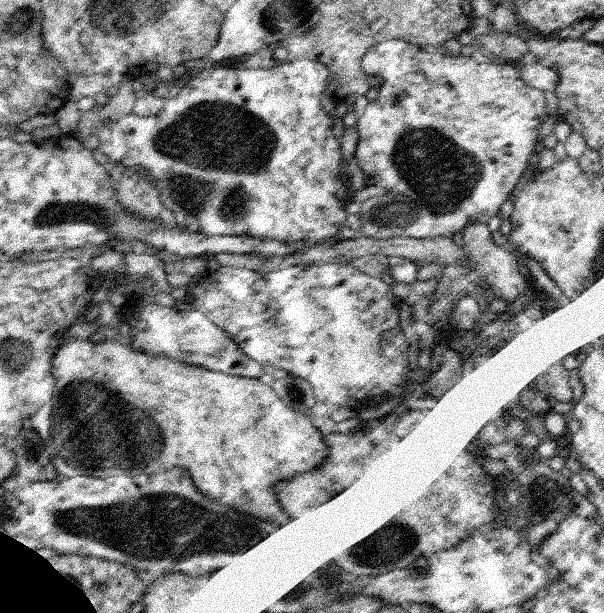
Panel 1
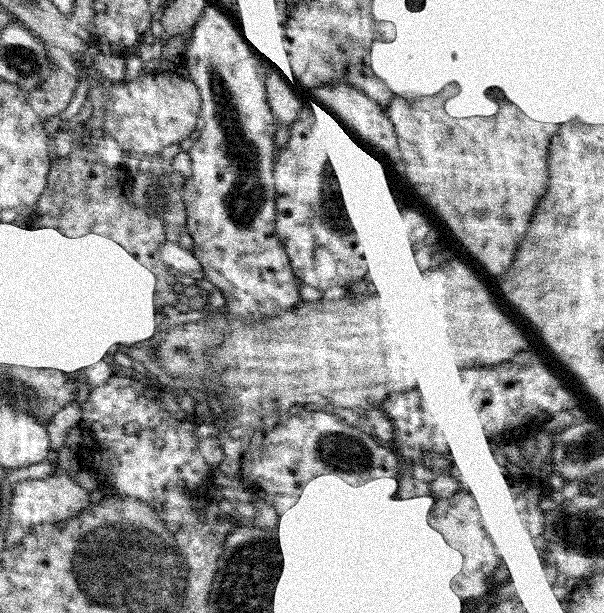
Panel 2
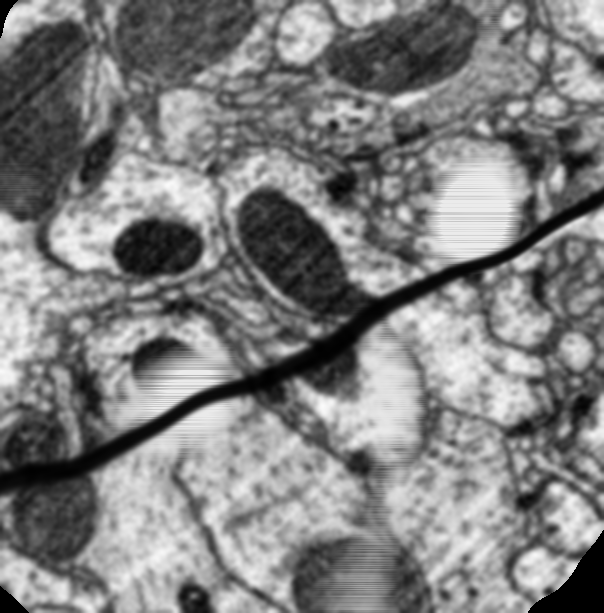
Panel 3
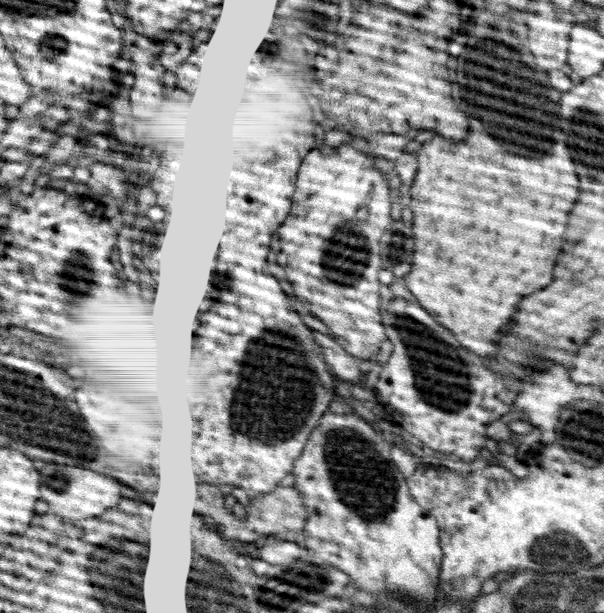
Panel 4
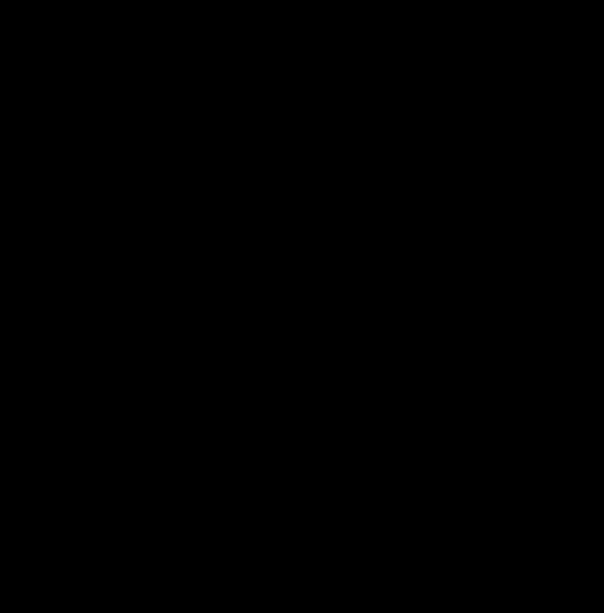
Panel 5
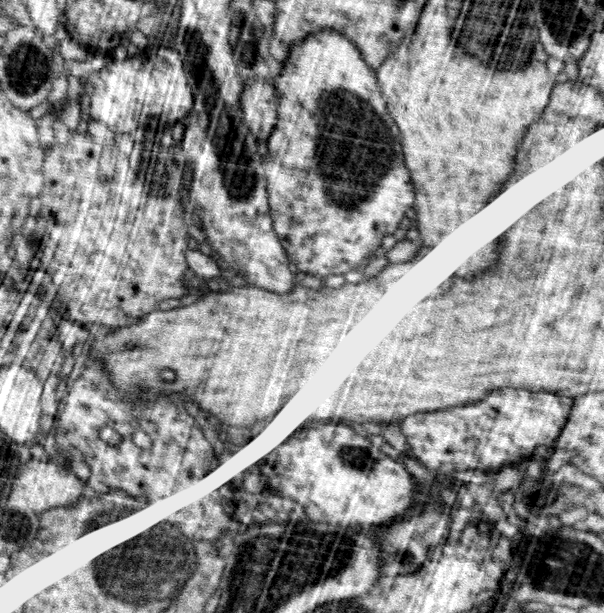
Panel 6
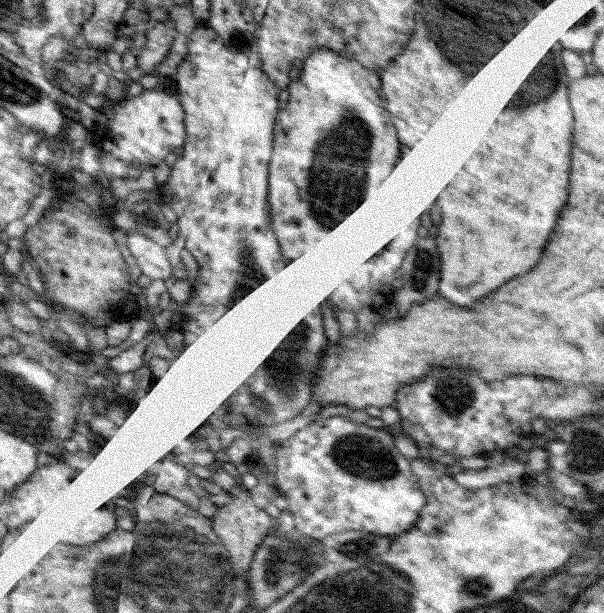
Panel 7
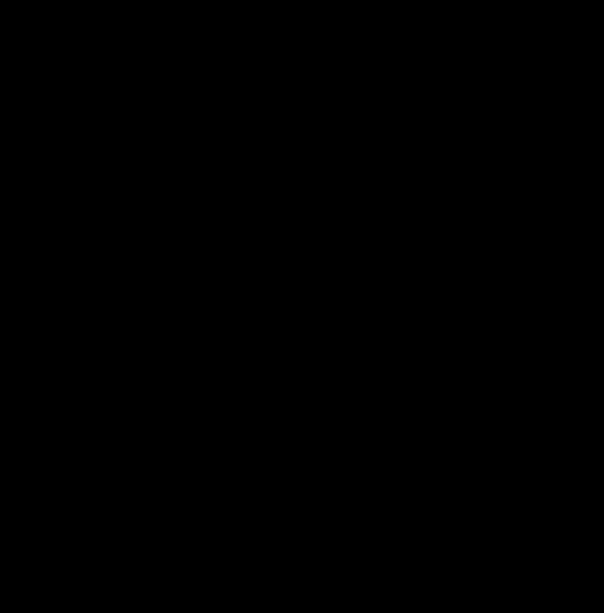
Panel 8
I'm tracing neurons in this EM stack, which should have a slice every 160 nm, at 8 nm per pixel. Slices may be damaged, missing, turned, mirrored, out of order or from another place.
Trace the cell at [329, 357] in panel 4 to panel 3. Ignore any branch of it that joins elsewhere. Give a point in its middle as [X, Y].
[252, 311]

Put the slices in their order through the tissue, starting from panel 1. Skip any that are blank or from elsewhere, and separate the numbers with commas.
1, 4, 3, 7, 2, 6

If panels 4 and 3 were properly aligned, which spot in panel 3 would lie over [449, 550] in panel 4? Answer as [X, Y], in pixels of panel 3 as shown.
[36, 264]

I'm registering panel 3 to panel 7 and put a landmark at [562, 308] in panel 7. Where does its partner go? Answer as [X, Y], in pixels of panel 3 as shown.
[132, 466]

